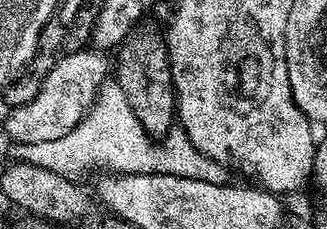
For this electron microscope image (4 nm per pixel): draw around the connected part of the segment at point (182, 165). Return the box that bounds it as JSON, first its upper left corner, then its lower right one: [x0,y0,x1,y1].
[18,80,229,186]

